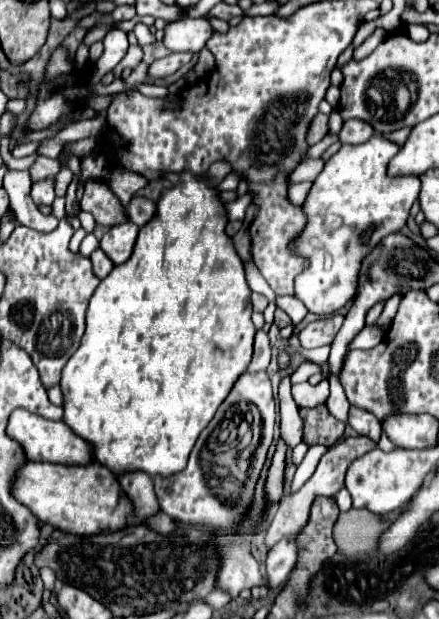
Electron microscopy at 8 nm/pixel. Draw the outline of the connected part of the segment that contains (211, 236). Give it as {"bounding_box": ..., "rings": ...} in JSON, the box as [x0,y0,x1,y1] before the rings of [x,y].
{"bounding_box":[60,169,256,477],"rings":[[[188,169],[182,171],[180,181],[174,187],[162,191],[162,195],[158,197],[154,217],[144,227],[140,227],[132,257],[126,263],[114,267],[110,275],[100,281],[94,295],[90,297],[90,305],[86,311],[86,331],[84,331],[82,343],[78,351],[68,359],[62,371],[60,389],[64,393],[64,423],[76,435],[90,441],[96,453],[94,459],[100,463],[106,463],[108,469],[112,469],[116,475],[140,469],[140,471],[146,471],[150,477],[156,477],[156,475],[170,477],[182,471],[186,467],[188,455],[198,435],[210,423],[218,405],[230,393],[236,377],[240,377],[246,371],[252,359],[252,343],[254,343],[254,333],[256,333],[256,327],[252,325],[252,319],[250,319],[252,317],[252,303],[250,303],[252,291],[246,281],[244,263],[236,253],[232,237],[226,233],[226,225],[228,225],[228,211],[212,179],[208,175],[194,175]]]}

